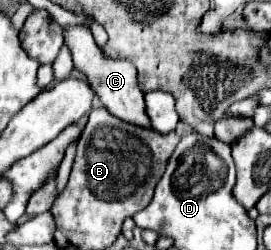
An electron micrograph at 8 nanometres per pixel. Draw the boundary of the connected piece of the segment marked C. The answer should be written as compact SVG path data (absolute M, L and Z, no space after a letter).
M67 25L67 27L63 27L63 39L65 39L65 45L71 51L75 69L79 69L87 77L89 85L93 87L93 91L101 99L103 107L107 107L111 115L115 115L115 117L119 117L123 121L143 125L143 127L151 127L149 119L147 119L147 113L145 113L143 91L137 87L137 71L135 71L135 67L131 63L127 63L125 59L107 57L99 49L99 45L95 43L95 39L93 39L87 25Z

